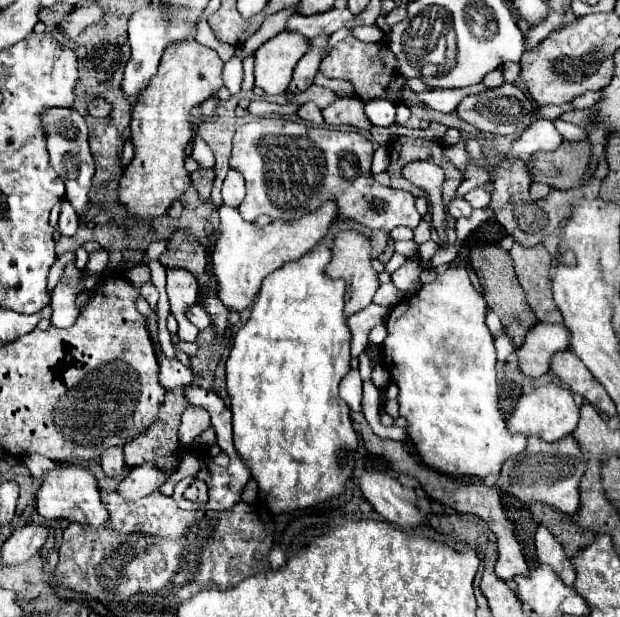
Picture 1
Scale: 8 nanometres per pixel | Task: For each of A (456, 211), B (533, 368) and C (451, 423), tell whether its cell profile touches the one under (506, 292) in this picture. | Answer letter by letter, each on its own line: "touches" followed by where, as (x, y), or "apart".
A: apart
B: touches (526, 334)
C: touches (485, 301)

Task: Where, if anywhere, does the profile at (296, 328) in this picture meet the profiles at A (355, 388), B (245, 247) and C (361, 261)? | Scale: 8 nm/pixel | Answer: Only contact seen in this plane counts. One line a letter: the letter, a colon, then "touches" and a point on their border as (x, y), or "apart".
A: touches (339, 393)
B: touches (279, 268)
C: touches (337, 277)

